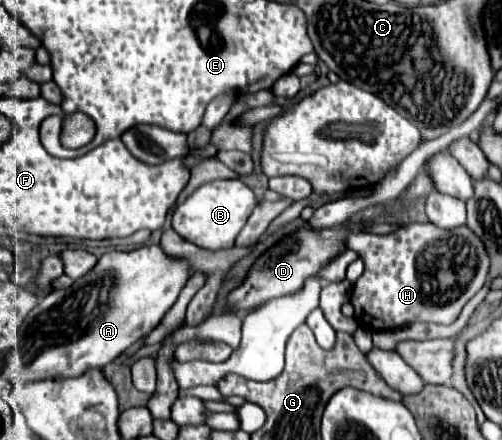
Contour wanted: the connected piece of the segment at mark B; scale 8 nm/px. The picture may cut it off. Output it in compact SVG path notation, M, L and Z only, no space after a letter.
M215 179L215 183L203 183L199 191L191 193L191 199L185 199L173 211L173 229L187 241L203 249L229 249L235 243L235 237L245 227L249 215L253 213L257 199L253 191L239 179Z

